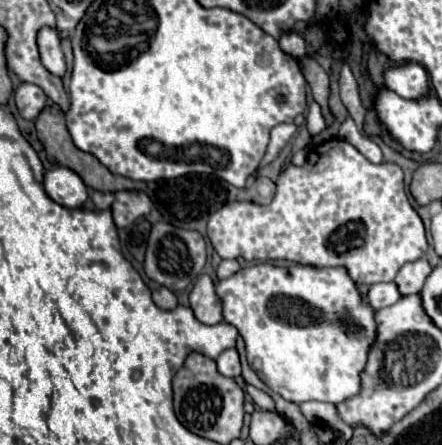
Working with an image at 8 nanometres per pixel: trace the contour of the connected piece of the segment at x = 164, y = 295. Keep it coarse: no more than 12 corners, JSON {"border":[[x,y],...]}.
{"border":[[166,287],[154,289],[152,299],[160,309],[178,305],[174,293]]}

